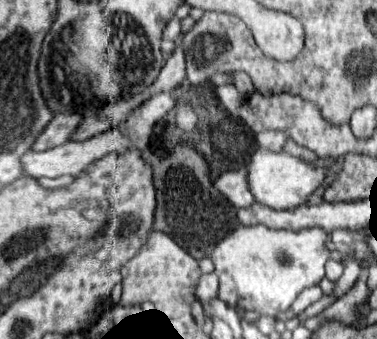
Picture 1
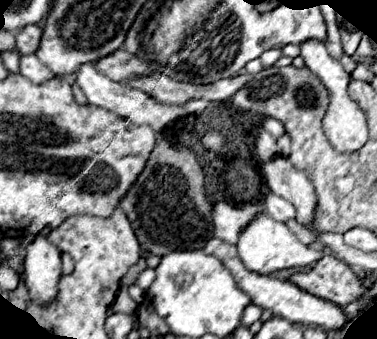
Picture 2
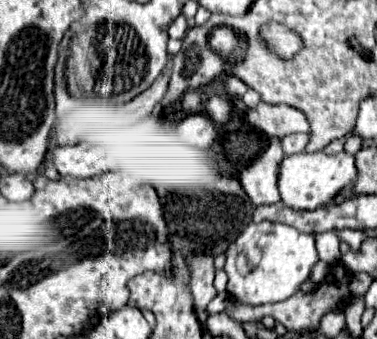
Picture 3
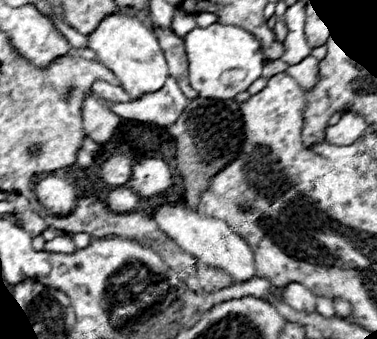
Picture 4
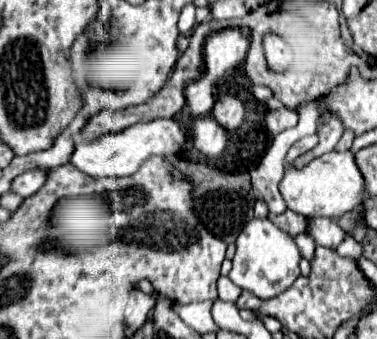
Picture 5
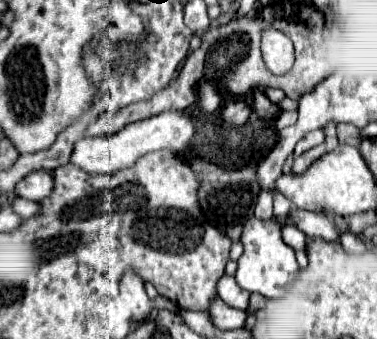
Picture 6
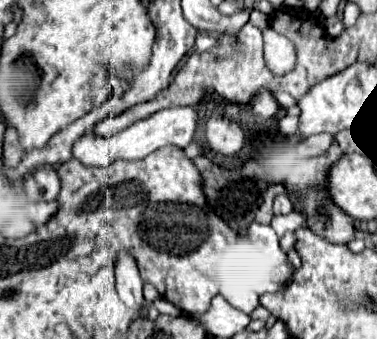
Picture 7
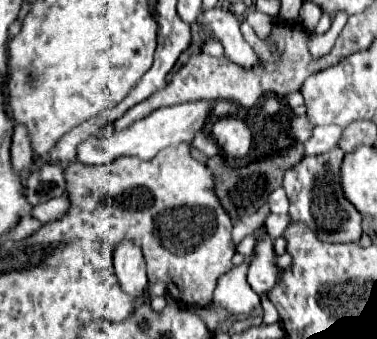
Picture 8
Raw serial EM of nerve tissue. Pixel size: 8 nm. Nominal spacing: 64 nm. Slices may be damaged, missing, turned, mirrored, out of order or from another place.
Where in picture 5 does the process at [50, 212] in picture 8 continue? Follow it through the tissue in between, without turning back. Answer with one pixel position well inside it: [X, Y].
[12, 202]

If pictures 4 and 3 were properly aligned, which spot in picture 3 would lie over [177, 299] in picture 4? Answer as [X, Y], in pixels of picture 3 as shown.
[88, 91]

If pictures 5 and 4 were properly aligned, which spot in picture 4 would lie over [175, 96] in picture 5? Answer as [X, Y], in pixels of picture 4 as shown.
[127, 220]

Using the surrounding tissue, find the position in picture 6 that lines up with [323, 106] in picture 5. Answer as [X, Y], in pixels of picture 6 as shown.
[321, 101]

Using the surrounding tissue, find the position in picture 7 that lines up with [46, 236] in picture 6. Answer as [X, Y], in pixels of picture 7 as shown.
[49, 237]

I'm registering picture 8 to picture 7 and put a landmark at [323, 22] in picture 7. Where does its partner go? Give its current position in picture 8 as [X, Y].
[316, 20]

